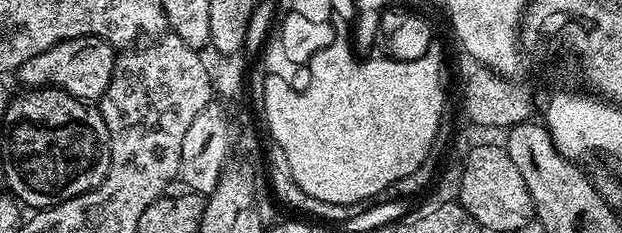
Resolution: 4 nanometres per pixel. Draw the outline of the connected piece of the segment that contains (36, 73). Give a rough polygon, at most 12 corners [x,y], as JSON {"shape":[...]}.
{"shape":[[93,35],[54,45],[21,65],[32,89],[59,87],[98,101],[117,48]]}

